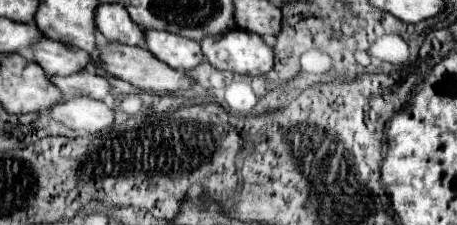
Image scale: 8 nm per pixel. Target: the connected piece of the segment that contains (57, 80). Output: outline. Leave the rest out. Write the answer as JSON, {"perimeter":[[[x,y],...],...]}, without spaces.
{"perimeter":[[[80,71],[70,77],[50,77],[58,89],[62,89],[64,97],[86,95],[92,99],[104,99],[110,95],[110,83],[106,77],[96,75],[94,71]]]}

